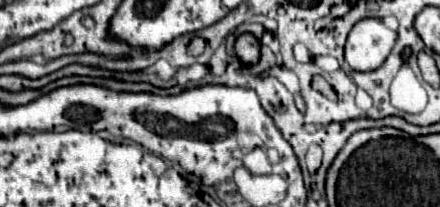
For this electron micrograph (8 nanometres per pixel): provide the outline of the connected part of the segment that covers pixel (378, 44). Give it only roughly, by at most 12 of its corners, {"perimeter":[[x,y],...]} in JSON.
{"perimeter":[[361,19],[345,43],[355,71],[383,65],[397,33],[381,19]]}

